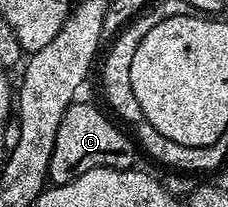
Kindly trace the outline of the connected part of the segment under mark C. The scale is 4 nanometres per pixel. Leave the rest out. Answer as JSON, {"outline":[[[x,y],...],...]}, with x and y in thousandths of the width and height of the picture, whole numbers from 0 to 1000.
{"outline":[[[355,493],[316,498],[294,546],[276,546],[276,585],[259,585],[259,633],[241,643],[241,710],[224,720],[215,783],[219,889],[307,884],[329,855],[439,807],[500,807],[526,826],[557,826],[588,802],[588,676],[570,657],[566,676],[526,633],[535,618],[456,531],[443,541],[434,522]]]}

